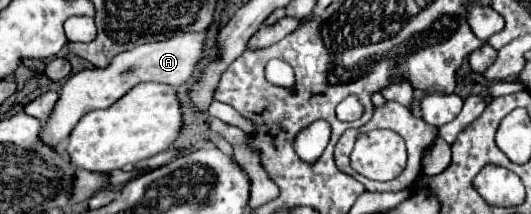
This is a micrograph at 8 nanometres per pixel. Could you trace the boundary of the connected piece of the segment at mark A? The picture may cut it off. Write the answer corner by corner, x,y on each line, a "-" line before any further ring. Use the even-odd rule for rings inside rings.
206,31
184,33
184,35
172,37
168,41
154,41
154,43
138,45
132,51
118,53
106,69
82,69
82,71
78,71
62,87
60,99
58,99
50,119
44,123
42,141
46,145
52,145
54,149
60,149
62,141
70,135
70,131
76,127
76,123
88,111
106,109
108,105
116,103
126,91
130,91
138,83
156,81
156,83
168,83
172,87
178,87
178,85
190,81
196,65
200,63
202,55
204,55
204,39
206,39

